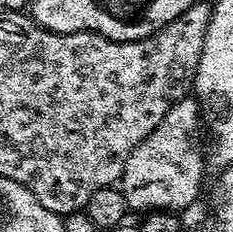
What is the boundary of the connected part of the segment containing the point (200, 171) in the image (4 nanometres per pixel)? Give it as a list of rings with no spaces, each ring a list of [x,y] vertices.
[[[186,96],[178,100],[162,116],[162,124],[134,148],[126,160],[124,175],[120,177],[118,188],[124,194],[129,211],[184,209],[200,194],[200,185],[206,175],[206,138],[202,133],[202,111],[195,97]]]

